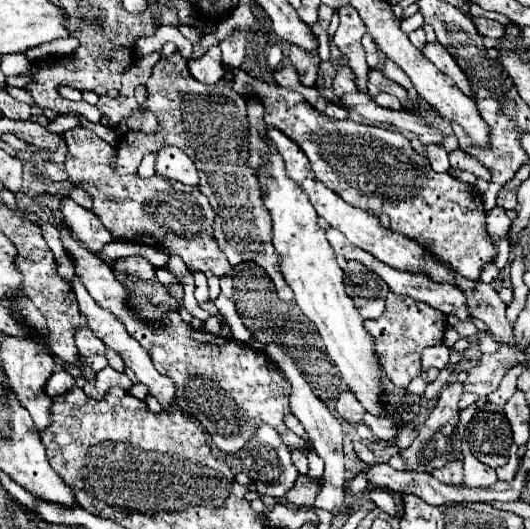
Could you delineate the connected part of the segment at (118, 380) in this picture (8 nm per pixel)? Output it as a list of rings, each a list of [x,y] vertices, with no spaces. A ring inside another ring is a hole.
[[[107,366],[105,370],[98,372],[94,384],[90,383],[90,396],[99,400],[103,398],[103,394],[105,394],[111,386],[119,386],[119,388],[123,388],[123,390],[129,390],[129,388],[133,386],[133,382],[131,382],[125,374],[121,374],[121,372],[117,372],[117,370],[113,370],[111,366]]]

